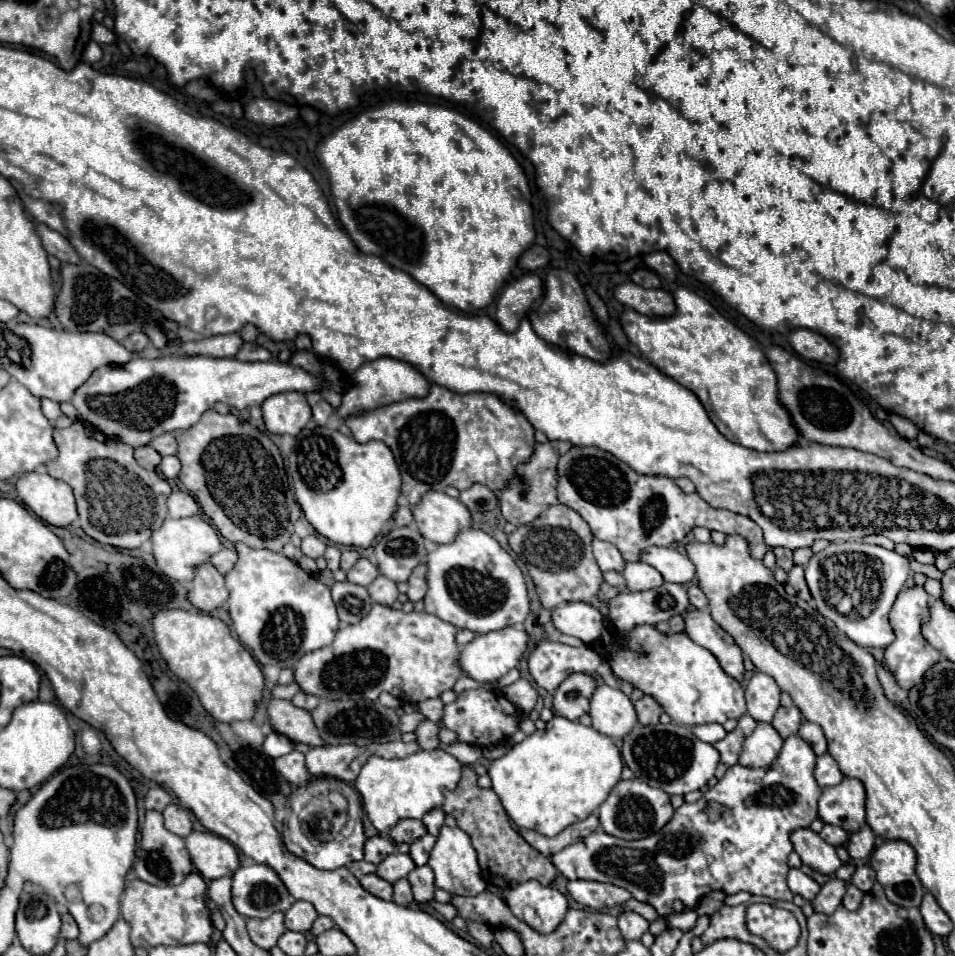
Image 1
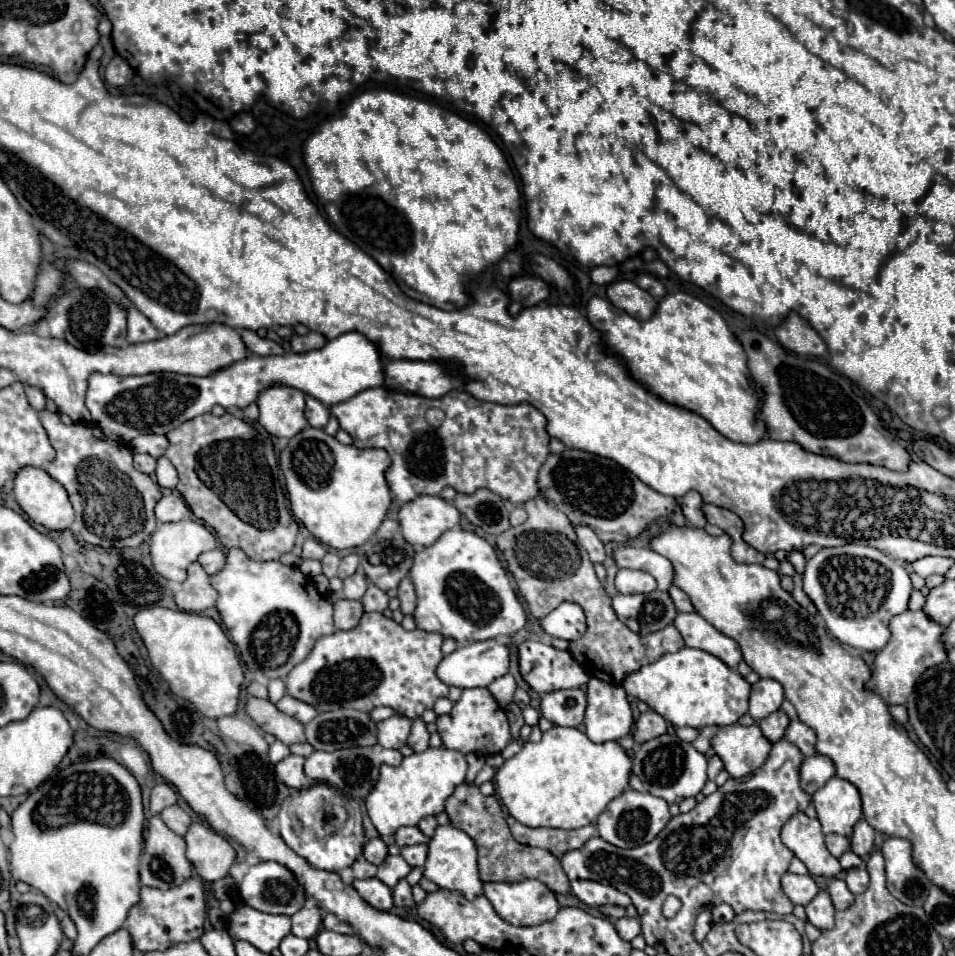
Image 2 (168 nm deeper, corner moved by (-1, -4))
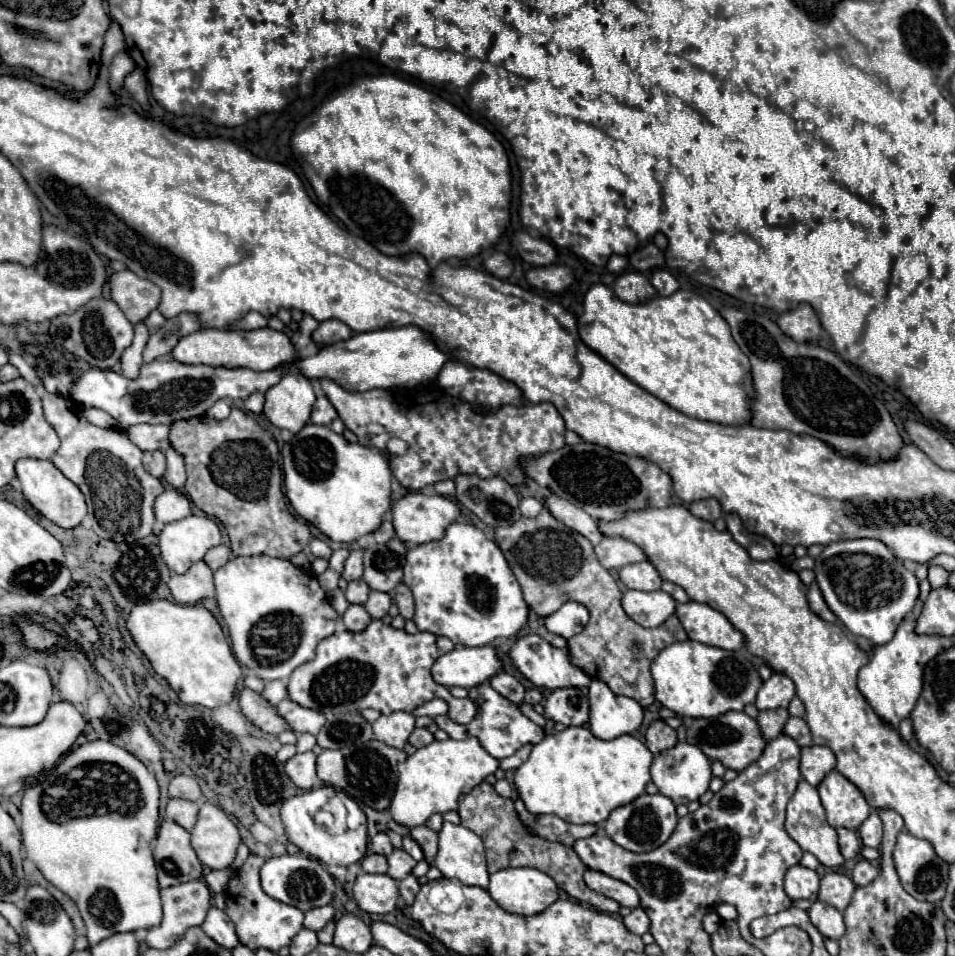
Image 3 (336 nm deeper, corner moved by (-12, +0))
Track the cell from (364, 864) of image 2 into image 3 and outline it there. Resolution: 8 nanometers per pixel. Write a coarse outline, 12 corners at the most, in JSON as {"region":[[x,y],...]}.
{"region":[[368,853],[362,861],[364,873],[386,873],[384,855]]}

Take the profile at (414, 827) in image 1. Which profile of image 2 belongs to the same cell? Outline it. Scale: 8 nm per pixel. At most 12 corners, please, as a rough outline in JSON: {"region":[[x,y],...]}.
{"region":[[401,827],[395,833],[395,843],[419,845],[429,839],[417,827]]}

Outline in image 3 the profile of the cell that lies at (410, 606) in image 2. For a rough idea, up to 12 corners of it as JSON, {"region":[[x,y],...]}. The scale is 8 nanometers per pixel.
{"region":[[406,583],[396,587],[396,603],[404,619],[414,617],[414,597]]}

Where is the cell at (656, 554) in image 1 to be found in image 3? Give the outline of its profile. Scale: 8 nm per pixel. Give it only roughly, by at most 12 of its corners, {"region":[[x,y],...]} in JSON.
{"region":[[606,537],[596,555],[606,569],[650,561],[636,543]]}

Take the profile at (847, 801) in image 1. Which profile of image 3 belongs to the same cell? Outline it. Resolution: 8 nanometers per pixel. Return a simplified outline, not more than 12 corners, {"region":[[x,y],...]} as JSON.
{"region":[[836,769],[818,785],[828,825],[856,831],[870,815],[862,791]]}

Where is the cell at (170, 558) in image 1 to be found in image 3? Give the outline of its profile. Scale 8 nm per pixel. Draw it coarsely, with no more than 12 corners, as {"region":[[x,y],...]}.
{"region":[[210,517],[164,525],[160,551],[172,573],[186,573],[222,535]]}

